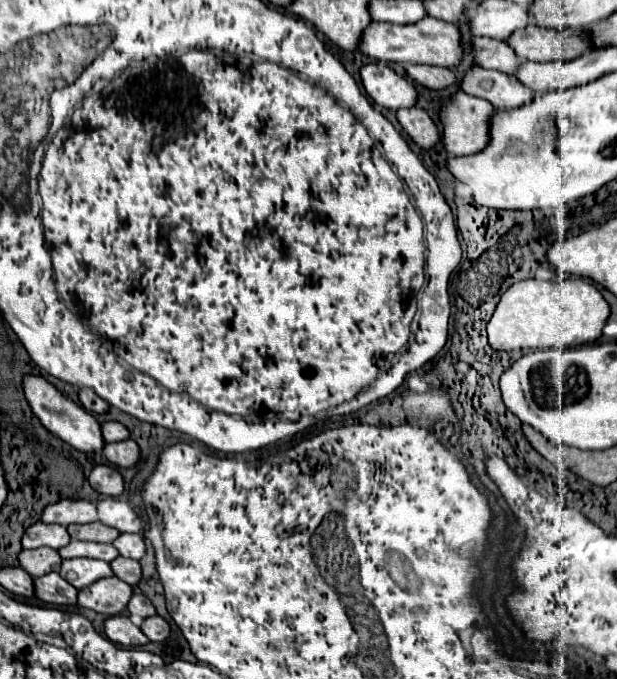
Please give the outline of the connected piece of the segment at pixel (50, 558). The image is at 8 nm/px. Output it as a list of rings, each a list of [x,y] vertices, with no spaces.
[[[37,547],[31,551],[21,551],[19,553],[19,565],[31,577],[41,577],[41,575],[47,575],[51,571],[59,571],[61,569],[61,557],[51,547]]]

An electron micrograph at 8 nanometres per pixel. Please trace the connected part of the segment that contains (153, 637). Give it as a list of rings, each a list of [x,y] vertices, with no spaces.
[[[153,615],[149,619],[143,619],[143,623],[139,625],[139,629],[147,635],[149,641],[163,641],[163,639],[169,637],[169,625],[159,615]]]

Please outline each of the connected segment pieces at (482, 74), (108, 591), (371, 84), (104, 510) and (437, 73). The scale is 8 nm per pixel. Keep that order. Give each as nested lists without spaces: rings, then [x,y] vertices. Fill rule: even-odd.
[[[481,67],[467,69],[459,87],[473,97],[487,99],[489,103],[493,103],[493,107],[501,111],[521,107],[533,99],[531,89],[521,85],[511,75],[505,75],[501,71],[487,71]]]
[[[105,577],[81,589],[77,595],[77,605],[93,609],[103,615],[119,615],[125,611],[131,595],[131,585],[125,585],[117,577]]]
[[[369,63],[361,67],[361,85],[365,93],[379,105],[391,111],[413,107],[417,101],[417,91],[413,81],[397,75],[391,67],[383,63]]]
[[[107,497],[103,501],[97,501],[97,513],[103,525],[115,527],[121,533],[139,533],[141,529],[141,521],[127,501]]]
[[[405,65],[405,73],[415,83],[427,87],[427,89],[445,89],[455,83],[455,75],[445,67],[433,67],[433,65]]]

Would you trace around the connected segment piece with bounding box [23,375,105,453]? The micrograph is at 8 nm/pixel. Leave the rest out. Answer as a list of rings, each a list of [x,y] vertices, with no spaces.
[[[39,375],[23,377],[23,391],[25,391],[25,399],[31,405],[35,417],[41,421],[41,425],[47,431],[51,431],[53,435],[57,435],[65,443],[73,445],[75,449],[81,449],[81,451],[87,451],[87,453],[103,449],[105,441],[101,437],[101,425],[97,423],[97,419],[91,413],[87,413],[83,407],[75,405],[65,395],[61,395],[61,391],[55,385],[51,385],[47,379],[43,379]]]

